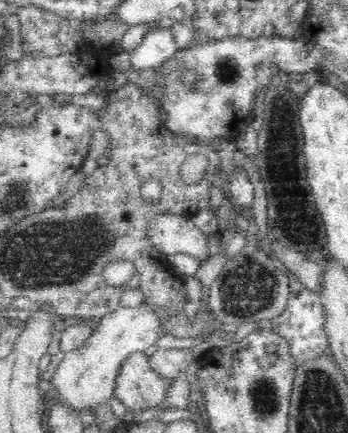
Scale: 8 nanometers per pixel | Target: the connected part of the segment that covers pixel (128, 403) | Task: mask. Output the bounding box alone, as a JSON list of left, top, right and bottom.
[114,352,171,412]

